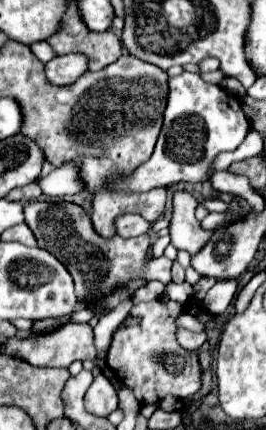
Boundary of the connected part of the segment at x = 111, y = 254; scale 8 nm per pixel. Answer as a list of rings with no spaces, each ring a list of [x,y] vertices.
[[[29,201],[25,203],[25,223],[33,231],[41,249],[51,251],[71,273],[75,283],[75,293],[81,305],[97,303],[117,285],[123,285],[131,279],[161,279],[163,283],[171,281],[171,261],[165,257],[151,259],[149,235],[139,235],[133,239],[103,239],[95,233],[89,215],[75,203],[41,203]]]

